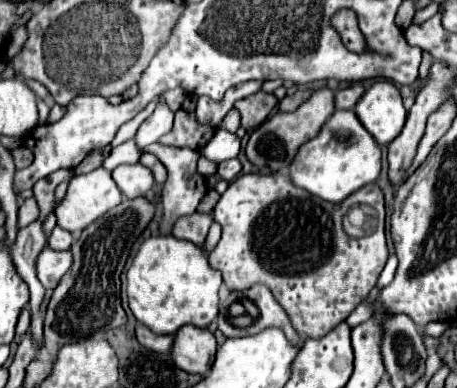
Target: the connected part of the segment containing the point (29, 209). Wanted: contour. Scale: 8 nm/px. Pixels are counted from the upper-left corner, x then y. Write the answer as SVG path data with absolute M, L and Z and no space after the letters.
M34 197L24 199L24 203L18 209L18 227L26 227L30 223L34 223L40 217L40 207L36 203Z

